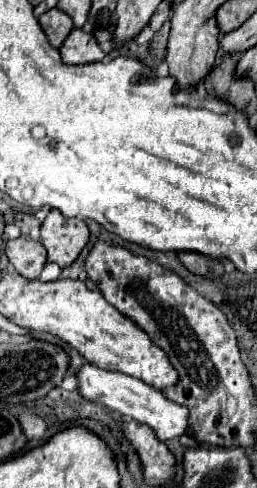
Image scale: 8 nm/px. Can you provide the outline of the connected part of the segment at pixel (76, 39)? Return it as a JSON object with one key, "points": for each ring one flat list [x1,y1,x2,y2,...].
{"points":[[77,28,71,30,71,34,61,44,59,52,65,64,91,64,101,62,105,58,105,52,99,48,95,36]]}

